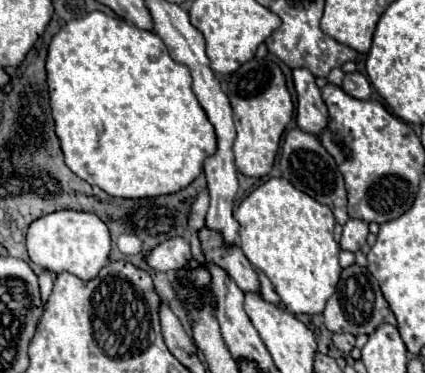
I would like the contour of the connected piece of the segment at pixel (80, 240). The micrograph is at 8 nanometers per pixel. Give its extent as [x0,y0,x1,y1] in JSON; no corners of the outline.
[27,211,111,281]

